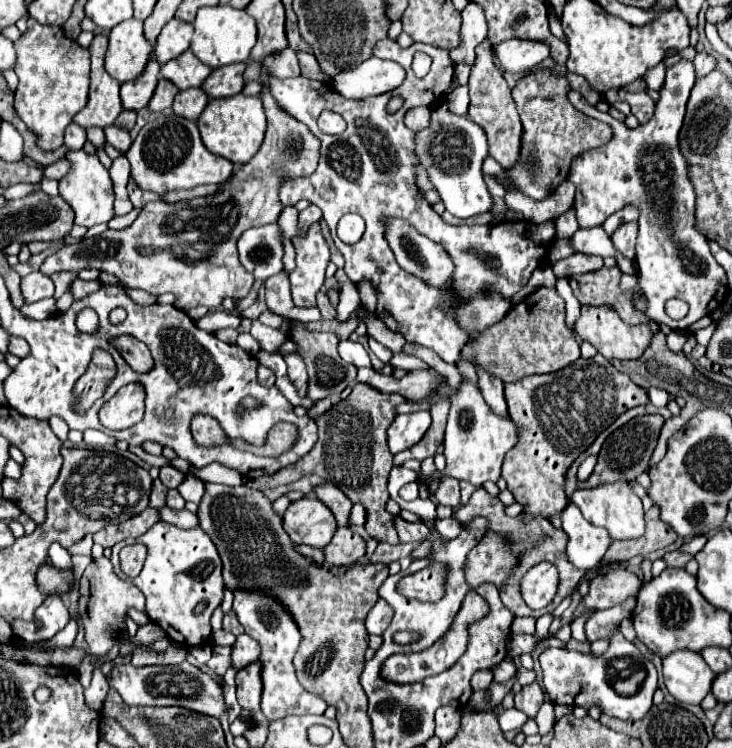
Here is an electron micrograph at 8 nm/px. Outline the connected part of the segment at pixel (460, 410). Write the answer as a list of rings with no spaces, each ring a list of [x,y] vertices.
[[[462,382],[458,392],[454,392],[446,384],[446,388],[438,392],[434,398],[440,398],[440,396],[448,396],[452,400],[448,426],[446,426],[446,438],[444,438],[444,456],[448,464],[442,470],[442,474],[452,476],[456,480],[466,480],[474,486],[482,486],[488,480],[498,482],[504,454],[516,444],[518,428],[514,426],[514,422],[508,418],[496,416],[484,402],[480,390],[474,388],[472,384]]]

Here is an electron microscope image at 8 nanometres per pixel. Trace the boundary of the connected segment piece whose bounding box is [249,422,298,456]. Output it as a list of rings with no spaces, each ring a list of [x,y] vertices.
[[[280,422],[272,427],[266,438],[266,442],[261,447],[249,445],[250,452],[257,456],[278,456],[286,450],[290,450],[298,435],[297,431],[292,431],[289,423]]]

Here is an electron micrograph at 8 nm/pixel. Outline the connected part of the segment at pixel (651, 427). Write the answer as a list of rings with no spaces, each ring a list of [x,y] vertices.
[[[652,414],[652,416],[638,416],[630,422],[626,422],[616,432],[612,432],[606,438],[606,442],[598,454],[598,464],[596,464],[594,472],[590,474],[588,480],[584,480],[584,482],[578,480],[578,488],[596,488],[600,484],[610,484],[610,482],[618,482],[618,480],[634,482],[642,472],[648,472],[650,456],[656,448],[662,426],[664,426],[664,418]]]

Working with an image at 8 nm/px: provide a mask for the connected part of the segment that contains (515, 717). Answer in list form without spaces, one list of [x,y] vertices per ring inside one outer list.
[[[496,704],[492,710],[494,710],[494,714],[498,716],[500,728],[502,728],[504,732],[514,730],[514,728],[522,728],[522,724],[528,720],[528,716],[526,716],[524,712],[518,712],[516,708],[504,708],[502,704]]]

